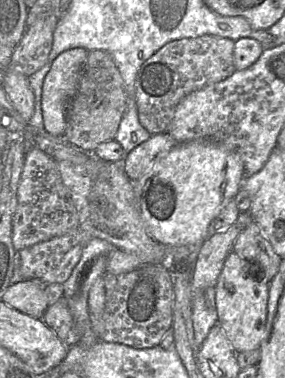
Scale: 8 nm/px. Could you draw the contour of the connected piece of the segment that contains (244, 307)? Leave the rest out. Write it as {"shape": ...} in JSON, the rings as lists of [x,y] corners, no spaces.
{"shape":[[[235,251],[226,257],[215,285],[215,303],[218,324],[231,343],[235,353],[260,350],[266,330],[269,283],[263,282],[263,272]]]}

